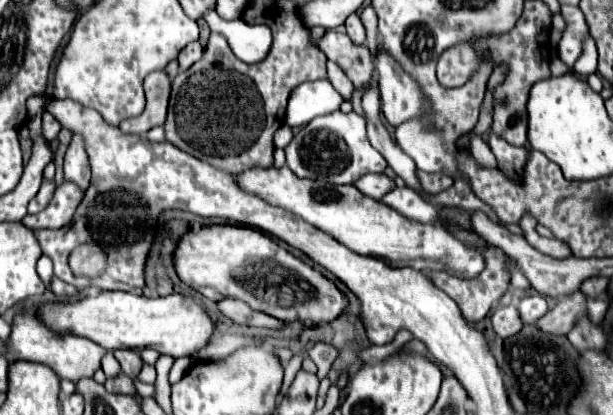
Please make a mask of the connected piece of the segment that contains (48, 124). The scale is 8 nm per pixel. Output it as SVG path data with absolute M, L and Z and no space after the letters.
M45 112L45 114L43 114L43 134L45 134L45 138L47 138L49 142L55 140L57 134L59 134L59 130L61 130L61 124L59 124L49 112Z

